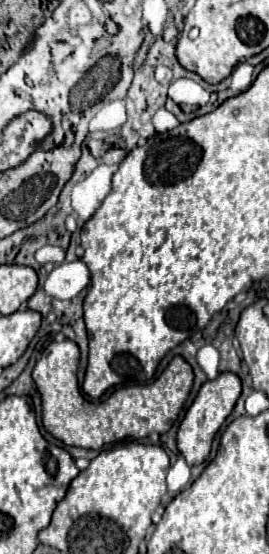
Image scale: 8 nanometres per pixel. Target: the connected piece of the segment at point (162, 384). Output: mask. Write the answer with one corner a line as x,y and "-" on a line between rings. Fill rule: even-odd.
72,340
52,342
42,352
42,358
36,362
32,372
32,378
42,398
42,426
48,434
64,442
66,446
100,450
106,444
114,444
126,438
138,440
150,436
152,432
156,434
168,432
172,422
178,418
178,412
184,406
194,380
190,364
186,364
184,358
176,356
152,384
122,386
116,392
112,392
110,400
90,402
88,398
82,396
79,386
78,360
80,350
76,342

